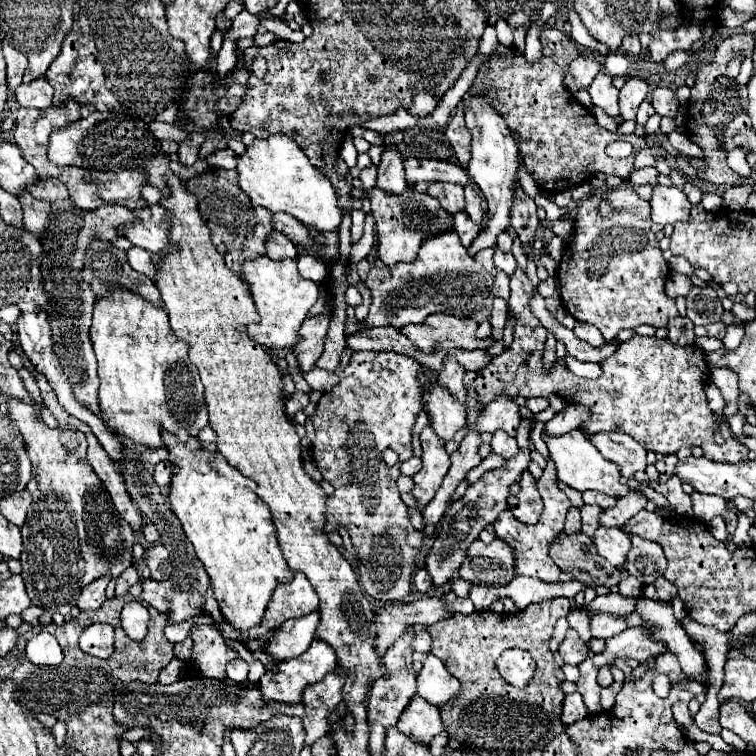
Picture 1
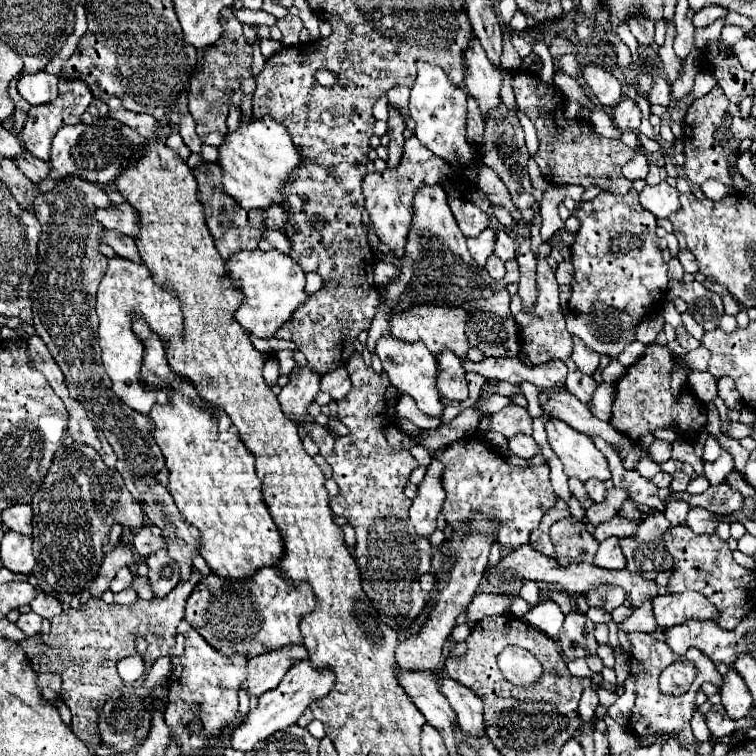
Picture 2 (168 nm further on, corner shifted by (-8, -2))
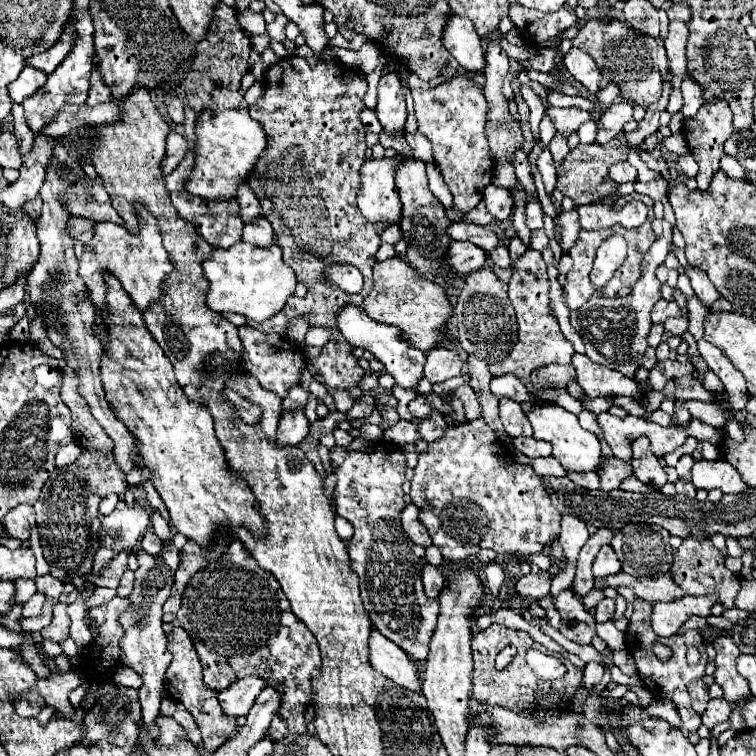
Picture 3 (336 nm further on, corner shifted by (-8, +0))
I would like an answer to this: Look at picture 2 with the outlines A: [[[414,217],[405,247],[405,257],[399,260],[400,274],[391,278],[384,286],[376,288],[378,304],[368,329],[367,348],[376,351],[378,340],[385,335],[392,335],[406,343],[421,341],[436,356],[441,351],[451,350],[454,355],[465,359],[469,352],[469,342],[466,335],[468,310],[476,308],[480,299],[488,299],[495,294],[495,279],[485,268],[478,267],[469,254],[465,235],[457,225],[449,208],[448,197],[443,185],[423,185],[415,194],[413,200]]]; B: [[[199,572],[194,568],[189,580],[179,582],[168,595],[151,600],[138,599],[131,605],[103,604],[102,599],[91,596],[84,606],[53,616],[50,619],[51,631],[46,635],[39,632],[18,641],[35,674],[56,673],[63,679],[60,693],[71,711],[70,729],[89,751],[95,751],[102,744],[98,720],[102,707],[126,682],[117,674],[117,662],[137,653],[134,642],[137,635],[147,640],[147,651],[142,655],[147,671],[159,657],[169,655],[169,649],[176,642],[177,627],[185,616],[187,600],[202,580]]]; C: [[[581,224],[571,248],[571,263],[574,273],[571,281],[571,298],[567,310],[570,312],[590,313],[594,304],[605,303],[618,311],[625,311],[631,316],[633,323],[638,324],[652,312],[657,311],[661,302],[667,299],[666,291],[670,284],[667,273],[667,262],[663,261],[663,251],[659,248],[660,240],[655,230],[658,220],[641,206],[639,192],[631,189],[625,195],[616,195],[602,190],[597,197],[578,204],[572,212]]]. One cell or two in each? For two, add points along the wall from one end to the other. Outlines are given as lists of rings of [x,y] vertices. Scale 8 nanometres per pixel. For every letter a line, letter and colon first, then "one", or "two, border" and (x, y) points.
A: two, border (467, 310), (459, 306), (426, 304), (394, 311), (389, 316), (389, 330), (392, 334)
B: one
C: one

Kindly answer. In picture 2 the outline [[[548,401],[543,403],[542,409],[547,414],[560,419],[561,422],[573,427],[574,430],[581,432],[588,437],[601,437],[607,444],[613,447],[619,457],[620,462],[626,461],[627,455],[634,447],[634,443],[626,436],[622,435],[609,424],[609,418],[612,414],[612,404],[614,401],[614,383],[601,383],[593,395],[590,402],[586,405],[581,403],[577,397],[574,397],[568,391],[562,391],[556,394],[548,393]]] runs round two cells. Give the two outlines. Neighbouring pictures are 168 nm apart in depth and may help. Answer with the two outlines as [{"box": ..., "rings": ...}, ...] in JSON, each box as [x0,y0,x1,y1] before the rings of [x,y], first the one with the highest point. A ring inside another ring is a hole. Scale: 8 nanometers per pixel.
[{"box":[587,383,614,421],"rings":[[[601,383],[587,404],[589,411],[601,421],[608,421],[612,414],[614,383]]]},{"box":[542,392,634,462],"rings":[[[570,392],[548,393],[548,397],[548,401],[542,406],[544,412],[567,423],[583,435],[605,439],[607,444],[616,451],[620,462],[626,461],[627,455],[634,447],[634,443],[629,438],[619,433],[608,421],[601,421],[594,417],[588,406],[581,403]]]}]

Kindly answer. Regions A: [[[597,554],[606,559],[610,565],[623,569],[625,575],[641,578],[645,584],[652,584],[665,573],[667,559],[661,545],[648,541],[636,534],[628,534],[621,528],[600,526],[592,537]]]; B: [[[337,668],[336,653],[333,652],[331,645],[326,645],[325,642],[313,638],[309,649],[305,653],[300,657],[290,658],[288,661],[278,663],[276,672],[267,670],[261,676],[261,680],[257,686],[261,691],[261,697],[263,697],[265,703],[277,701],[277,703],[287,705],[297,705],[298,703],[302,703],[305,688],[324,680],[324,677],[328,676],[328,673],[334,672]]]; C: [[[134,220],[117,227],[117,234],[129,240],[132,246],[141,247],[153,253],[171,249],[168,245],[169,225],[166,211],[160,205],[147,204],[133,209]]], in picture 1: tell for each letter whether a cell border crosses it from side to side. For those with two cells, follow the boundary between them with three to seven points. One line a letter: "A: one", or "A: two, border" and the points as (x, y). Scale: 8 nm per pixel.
A: two, border (628, 534), (629, 548), (622, 566), (623, 568)
B: one
C: one

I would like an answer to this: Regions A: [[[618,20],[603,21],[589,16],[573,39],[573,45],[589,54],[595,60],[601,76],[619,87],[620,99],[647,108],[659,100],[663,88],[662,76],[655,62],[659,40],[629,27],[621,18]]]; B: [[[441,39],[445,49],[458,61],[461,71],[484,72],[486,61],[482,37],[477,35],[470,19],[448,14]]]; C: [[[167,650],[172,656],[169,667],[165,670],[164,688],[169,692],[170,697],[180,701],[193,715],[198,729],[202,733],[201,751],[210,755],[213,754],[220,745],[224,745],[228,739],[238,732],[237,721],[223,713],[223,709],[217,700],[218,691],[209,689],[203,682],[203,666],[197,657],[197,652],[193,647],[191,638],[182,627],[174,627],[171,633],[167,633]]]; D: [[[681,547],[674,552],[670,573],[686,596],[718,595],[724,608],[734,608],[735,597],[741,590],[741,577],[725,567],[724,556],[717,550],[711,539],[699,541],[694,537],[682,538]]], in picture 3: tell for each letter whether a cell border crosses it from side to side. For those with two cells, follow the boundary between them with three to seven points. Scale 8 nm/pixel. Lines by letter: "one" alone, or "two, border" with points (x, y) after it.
A: one
B: one
C: one
D: one

